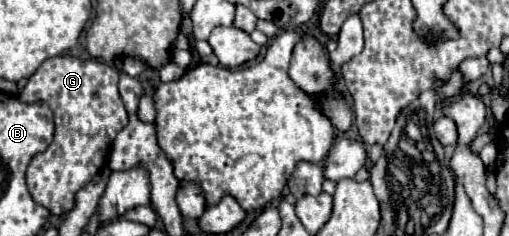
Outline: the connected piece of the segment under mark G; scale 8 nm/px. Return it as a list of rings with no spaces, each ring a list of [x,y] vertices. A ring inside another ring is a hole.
[[[71,55],[47,59],[19,93],[23,103],[43,101],[55,115],[55,137],[47,151],[27,167],[31,197],[53,215],[63,215],[75,205],[75,193],[109,161],[115,135],[127,125],[129,115],[119,95],[119,71],[97,59],[82,61]],[[103,79],[103,83],[101,83]]]

